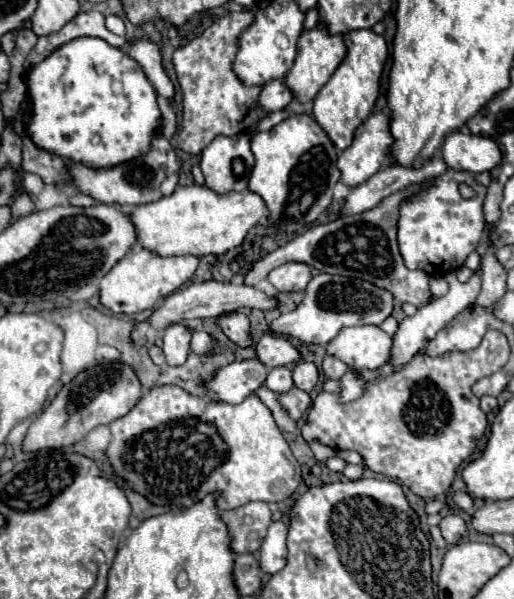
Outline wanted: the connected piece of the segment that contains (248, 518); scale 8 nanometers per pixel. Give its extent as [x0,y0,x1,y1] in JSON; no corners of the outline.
[221,502,273,554]

